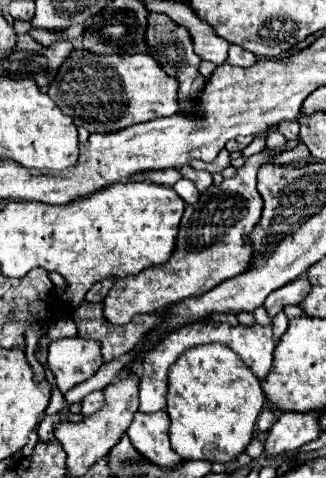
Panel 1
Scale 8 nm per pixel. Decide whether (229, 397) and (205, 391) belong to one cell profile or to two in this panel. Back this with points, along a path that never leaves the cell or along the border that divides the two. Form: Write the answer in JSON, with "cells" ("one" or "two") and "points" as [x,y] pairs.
{"cells":"one","points":[[217,390]]}

